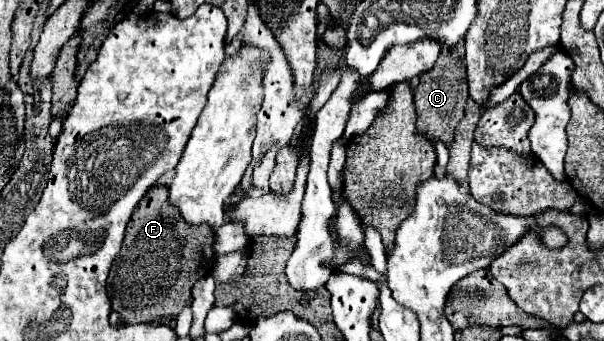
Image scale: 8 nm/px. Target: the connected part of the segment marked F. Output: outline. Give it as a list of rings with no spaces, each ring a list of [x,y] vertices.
[[[153,186],[137,204],[131,222],[127,224],[121,252],[107,278],[107,294],[113,310],[125,324],[175,318],[193,302],[193,284],[207,278],[213,270],[213,240],[215,234],[209,226],[185,226],[185,222],[181,222],[181,214],[177,214],[177,210],[173,210],[167,202],[167,188]]]

